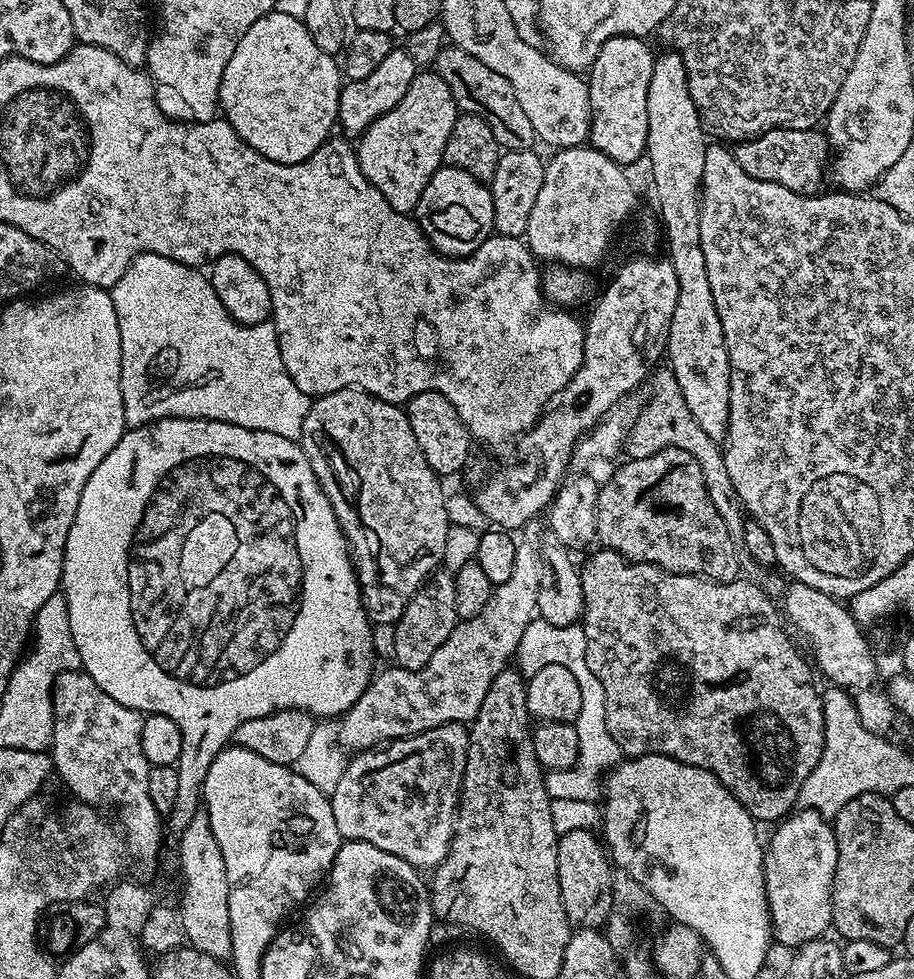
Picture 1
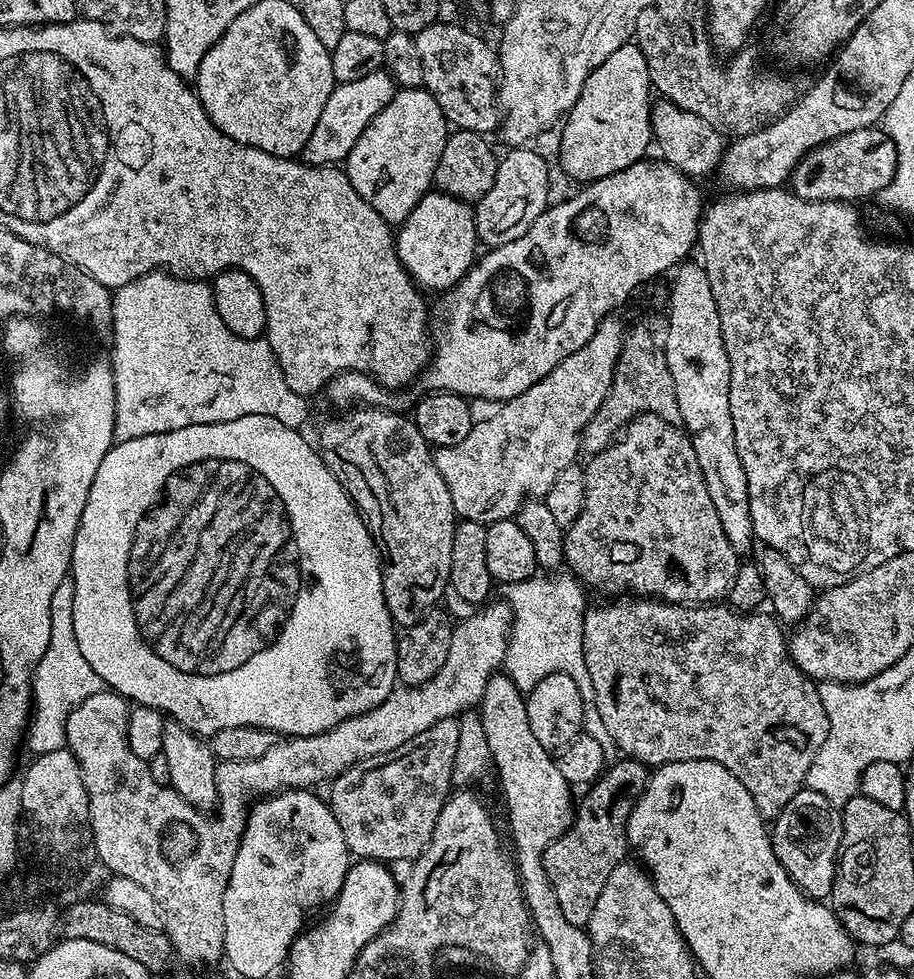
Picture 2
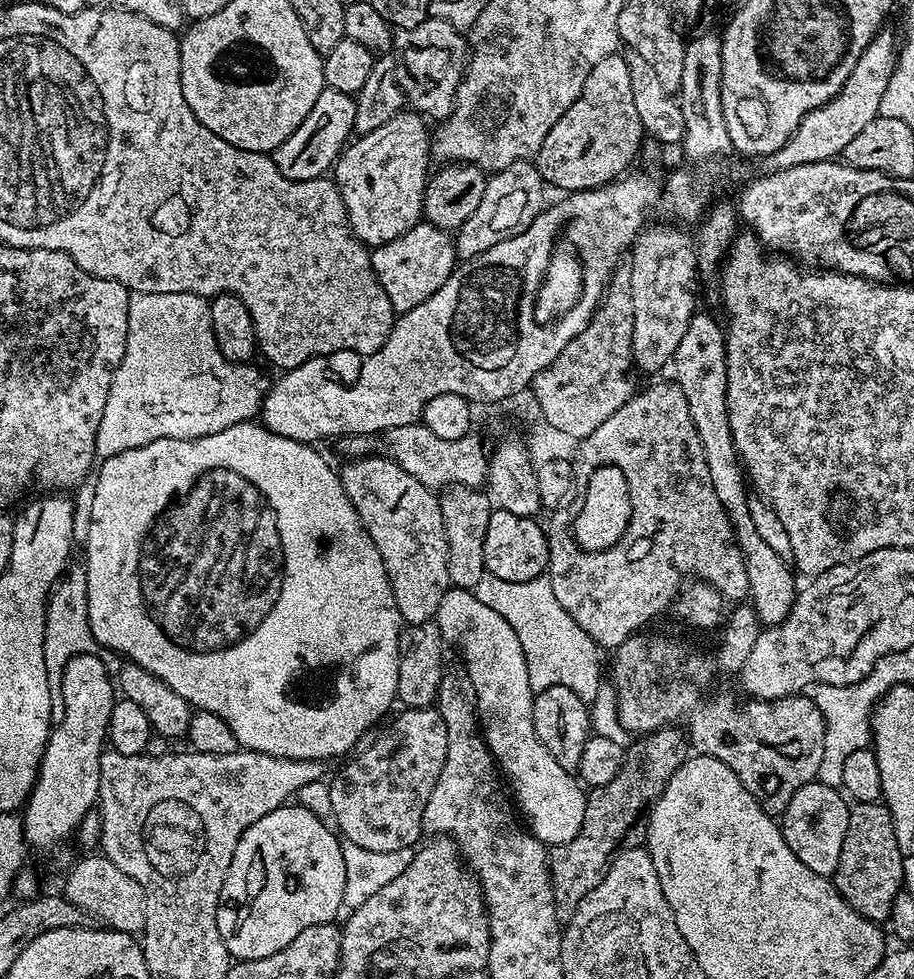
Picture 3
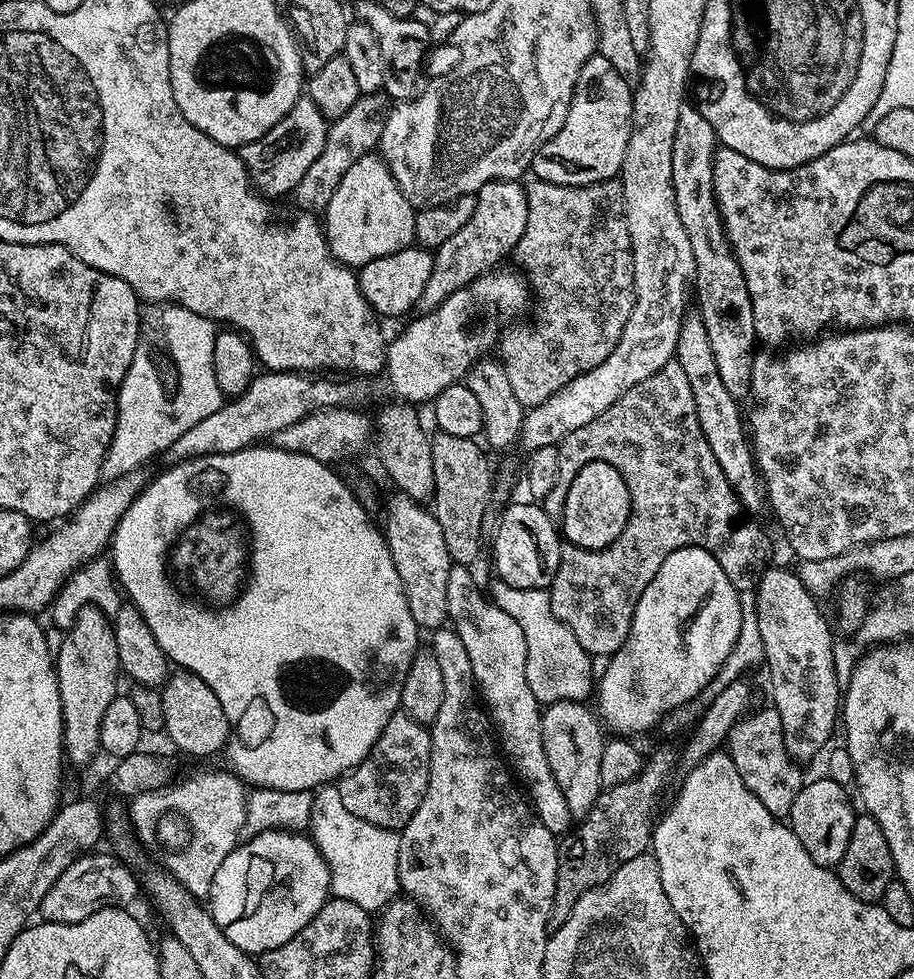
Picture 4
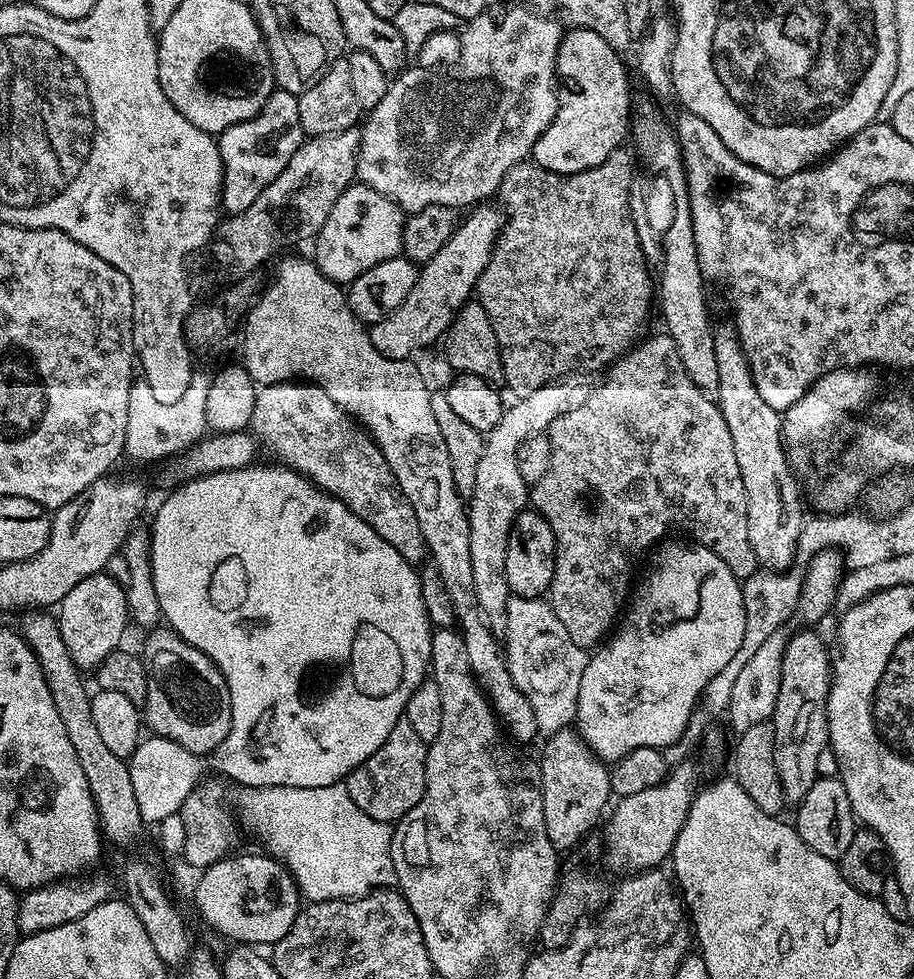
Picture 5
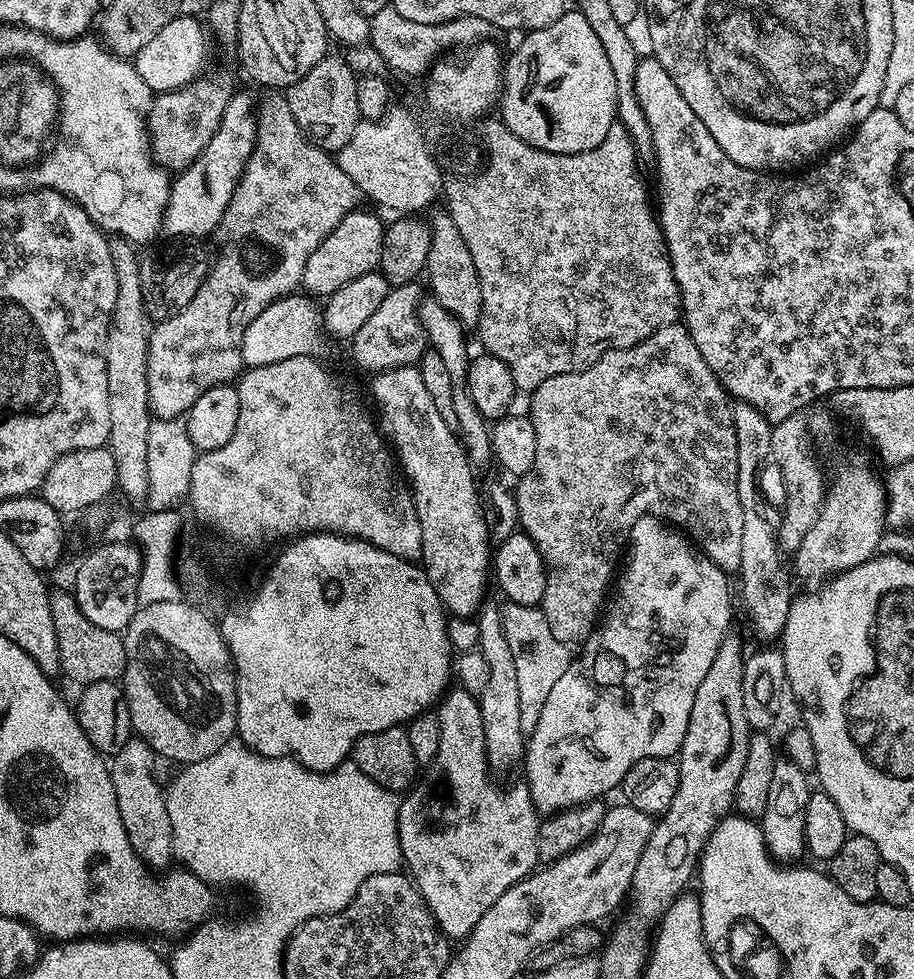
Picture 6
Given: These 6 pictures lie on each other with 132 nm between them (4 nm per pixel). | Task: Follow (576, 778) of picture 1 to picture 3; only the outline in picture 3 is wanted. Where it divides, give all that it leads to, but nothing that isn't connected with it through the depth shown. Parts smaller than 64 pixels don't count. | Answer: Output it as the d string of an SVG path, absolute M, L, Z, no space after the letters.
M485 572L474 591L482 606L490 606L490 610L502 614L502 618L510 622L514 634L518 634L522 654L526 654L526 674L530 674L533 693L550 686L566 686L574 690L578 698L592 702L600 692L601 653L590 634L586 634L566 610L562 610L558 598L554 598L554 586L550 586L547 575L530 582L502 582L502 578L494 578L494 574Z

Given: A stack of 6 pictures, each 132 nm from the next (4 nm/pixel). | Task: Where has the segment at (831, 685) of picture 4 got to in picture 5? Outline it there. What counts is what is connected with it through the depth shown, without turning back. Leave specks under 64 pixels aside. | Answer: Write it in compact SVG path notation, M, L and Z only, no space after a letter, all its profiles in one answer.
M812 630L798 631L791 637L782 658L781 685L778 689L777 705L770 723L774 730L774 766L778 766L778 778L782 782L785 801L795 806L800 799L814 786L818 779L816 767L818 754L829 747L828 742L828 686L830 683L830 652L824 649L824 644L815 636Z

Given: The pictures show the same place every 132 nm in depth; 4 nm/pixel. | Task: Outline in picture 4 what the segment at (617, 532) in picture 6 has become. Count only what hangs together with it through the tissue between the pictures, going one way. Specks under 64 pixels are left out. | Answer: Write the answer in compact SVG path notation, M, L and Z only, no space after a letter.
M675 358L670 362L666 362L666 366L662 366L662 370L658 370L658 374L650 374L650 378L638 382L638 386L630 386L630 390L626 390L626 394L622 394L622 398L618 398L618 402L614 402L614 406L610 406L610 410L598 414L598 418L594 418L594 422L586 422L586 426L578 426L578 430L570 433L558 447L560 449L558 454L558 482L554 482L554 487L551 488L550 494L546 494L546 498L542 501L544 513L551 520L559 521L561 519L563 503L566 502L567 491L570 489L572 481L574 481L574 476L578 474L582 466L586 466L587 463L595 460L609 463L610 466L614 466L614 469L621 472L626 486L629 487L629 498L632 503L632 510L625 529L608 548L598 550L582 549L567 542L561 543L560 546L558 574L554 578L548 593L550 606L554 610L556 617L570 630L570 634L574 634L574 638L578 638L578 642L588 651L589 656L593 658L599 658L599 656L601 658L610 657L619 650L622 642L626 642L626 638L630 634L634 610L638 606L638 598L642 598L642 590L646 590L646 586L650 586L650 578L654 578L654 574L658 574L658 566L662 566L662 562L666 562L666 558L670 554L674 554L674 550L693 546L705 548L716 559L718 566L722 566L722 570L726 570L726 578L730 578L730 582L736 587L737 592L741 593L755 589L757 582L760 581L760 576L770 564L770 560L768 560L768 536L752 521L755 519L744 511L740 500L730 486L730 482L726 482L726 474L722 474L722 466L718 466L718 458L714 458L714 454L710 451L710 442L706 442L706 438L702 434L702 426L698 426L698 414L694 410L694 394L690 390L690 381L686 379L682 366Z

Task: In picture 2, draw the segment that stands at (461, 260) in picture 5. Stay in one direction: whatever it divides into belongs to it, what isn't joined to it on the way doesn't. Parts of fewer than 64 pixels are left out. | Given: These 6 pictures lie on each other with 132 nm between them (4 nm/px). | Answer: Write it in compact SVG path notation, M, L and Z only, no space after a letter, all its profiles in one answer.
M512 146L496 165L494 186L475 205L476 238L481 245L497 248L514 238L522 238L530 226L549 207L548 164L532 149L532 146Z

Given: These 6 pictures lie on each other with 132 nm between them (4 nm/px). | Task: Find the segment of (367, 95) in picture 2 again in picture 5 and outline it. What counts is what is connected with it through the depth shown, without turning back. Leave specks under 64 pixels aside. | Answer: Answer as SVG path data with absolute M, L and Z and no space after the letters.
M283 90L273 91L266 106L262 106L260 113L252 120L238 122L219 133L220 157L224 163L223 211L235 214L246 210L246 206L250 206L250 202L254 202L254 198L258 198L258 194L262 194L262 190L266 190L266 186L270 186L270 182L274 182L274 178L278 178L278 174L286 170L286 162L294 158L294 150L298 150L298 146L304 143L305 139L306 133L302 130L302 122L298 118L298 96Z

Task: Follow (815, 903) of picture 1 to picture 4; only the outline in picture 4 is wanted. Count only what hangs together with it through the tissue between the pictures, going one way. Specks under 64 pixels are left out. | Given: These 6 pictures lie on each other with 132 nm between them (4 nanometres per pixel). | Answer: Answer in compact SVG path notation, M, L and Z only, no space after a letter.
M809 779L798 798L794 798L794 806L790 806L786 817L798 842L802 842L806 854L810 854L810 858L814 858L814 862L818 862L824 868L839 865L842 854L846 854L846 842L850 842L850 830L854 826L857 813L852 812L848 792L849 789L845 785L833 780Z

